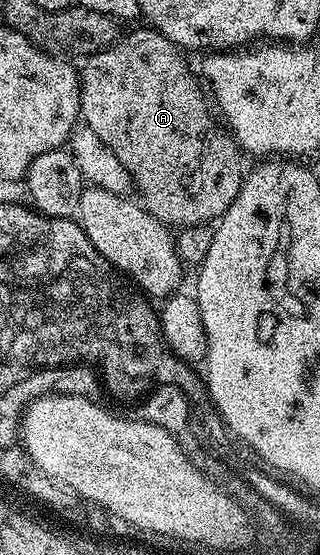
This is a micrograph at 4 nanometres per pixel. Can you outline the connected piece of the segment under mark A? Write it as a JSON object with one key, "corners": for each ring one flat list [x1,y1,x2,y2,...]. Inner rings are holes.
{"corners":[[154,28,146,29,135,30,128,38,127,35,120,37,119,41,114,42,108,50,101,50,97,54,92,54,84,61,87,63,84,64,83,70,81,66,79,113,86,126,93,128,93,132,97,132,97,136,111,149,113,156,117,156,117,160,121,160,121,164,125,164,134,189,137,191,137,194,139,190,140,196,138,195,138,197,141,199,142,205,146,206,149,213,160,218,162,222,167,223,168,227,171,228,184,228,186,226,201,226,214,223,223,217,224,212,233,204,237,192,243,187,245,169,243,170,242,156,244,157,244,155,241,153,241,147,235,141,234,137,222,125,219,127,215,123,216,115,213,113,213,110,213,115,211,115,211,110,207,107,207,98,203,95,203,90,199,87,195,74,191,71,190,64,183,59,185,57,184,51,177,48,174,42,170,42,158,30]]}

